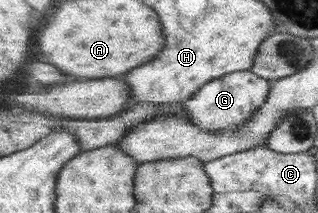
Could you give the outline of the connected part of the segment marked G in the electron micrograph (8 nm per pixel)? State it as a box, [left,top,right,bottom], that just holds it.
[183,70,271,129]

